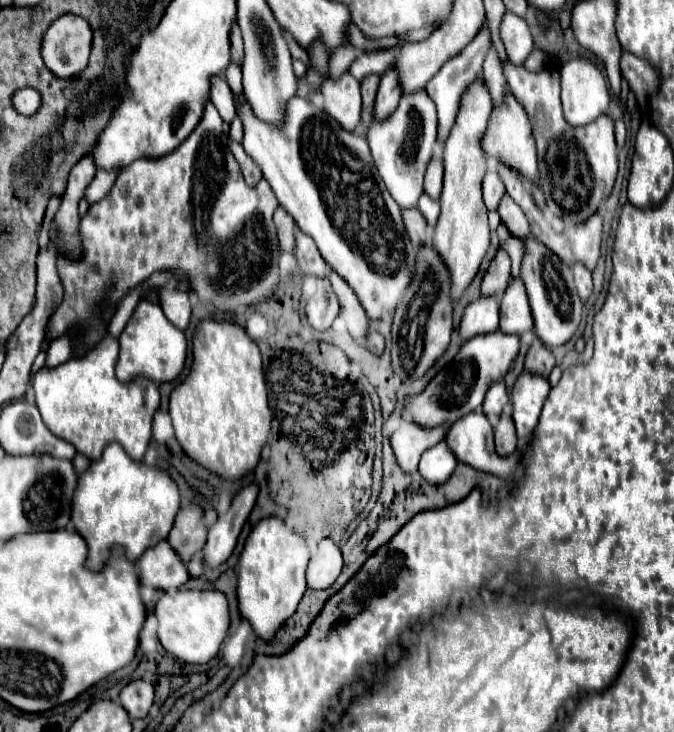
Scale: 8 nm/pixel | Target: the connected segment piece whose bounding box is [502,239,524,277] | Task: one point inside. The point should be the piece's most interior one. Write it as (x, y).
(513, 248)

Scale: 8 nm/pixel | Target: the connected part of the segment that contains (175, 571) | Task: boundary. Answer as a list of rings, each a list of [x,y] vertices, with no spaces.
[[[162,539],[152,549],[146,549],[138,559],[138,573],[142,585],[152,585],[164,591],[174,591],[190,579],[188,565],[180,559],[176,549]]]

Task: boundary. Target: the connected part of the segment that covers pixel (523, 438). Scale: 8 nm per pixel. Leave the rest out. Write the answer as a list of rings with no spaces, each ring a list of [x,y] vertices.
[[[522,371],[512,389],[512,419],[516,423],[520,445],[524,445],[540,417],[544,401],[550,393],[550,381],[546,377],[536,377],[534,373]]]

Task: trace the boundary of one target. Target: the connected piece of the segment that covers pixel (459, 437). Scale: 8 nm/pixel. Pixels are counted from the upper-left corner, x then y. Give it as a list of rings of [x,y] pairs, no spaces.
[[[476,411],[476,413],[468,413],[468,417],[462,417],[460,421],[456,421],[448,433],[446,433],[446,445],[452,449],[452,453],[456,455],[458,461],[462,463],[468,463],[476,469],[482,469],[482,471],[488,471],[488,473],[494,473],[502,479],[512,479],[516,473],[519,472],[520,459],[524,450],[518,449],[514,455],[509,457],[500,457],[496,453],[496,447],[494,447],[494,435],[492,435],[492,425],[488,423],[486,415],[482,411]]]

